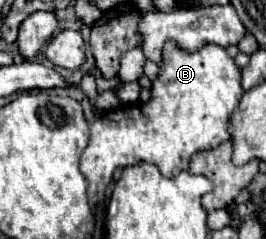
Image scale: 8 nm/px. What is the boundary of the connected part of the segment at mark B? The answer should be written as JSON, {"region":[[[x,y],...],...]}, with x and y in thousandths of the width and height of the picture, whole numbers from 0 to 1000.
{"region":[[[628,172],[613,197],[605,289],[598,322],[568,347],[568,406],[553,431],[462,439],[402,481],[402,498],[380,498],[372,481],[335,523],[342,573],[305,649],[305,724],[335,766],[327,824],[342,866],[387,841],[395,782],[432,707],[575,682],[613,741],[643,749],[711,707],[711,674],[733,640],[808,623],[861,582],[861,481],[914,397],[906,305],[876,238],[808,180],[778,180],[741,213],[695,213],[665,180]]]}

